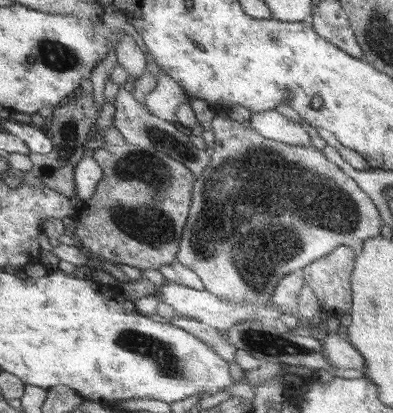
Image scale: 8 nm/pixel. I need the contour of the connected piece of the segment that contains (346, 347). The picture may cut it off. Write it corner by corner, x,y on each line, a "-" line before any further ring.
330,333
329,337
323,340
326,359
332,367
338,369
366,369
365,357
350,344
347,337
342,339
336,333

